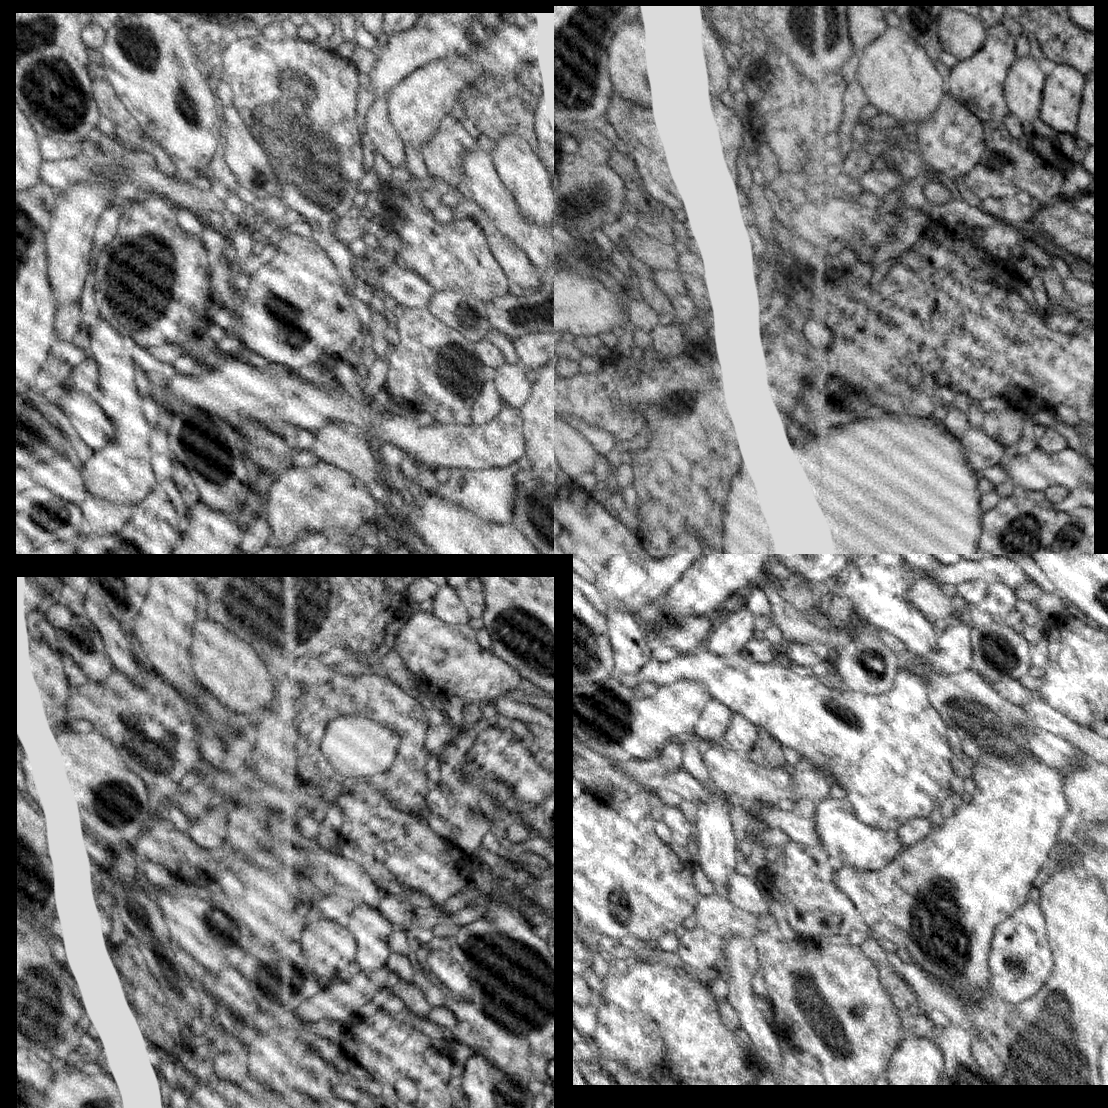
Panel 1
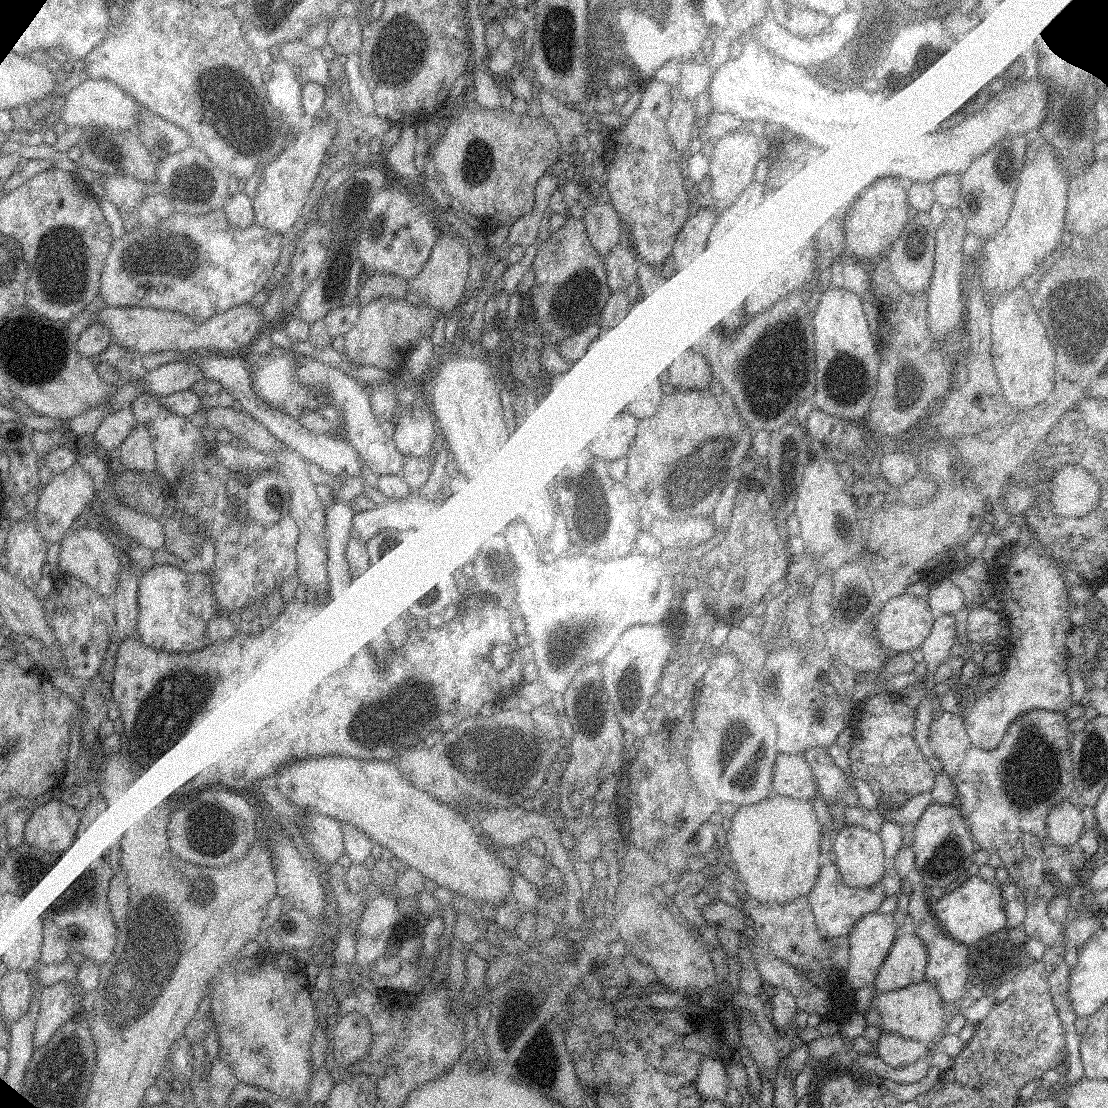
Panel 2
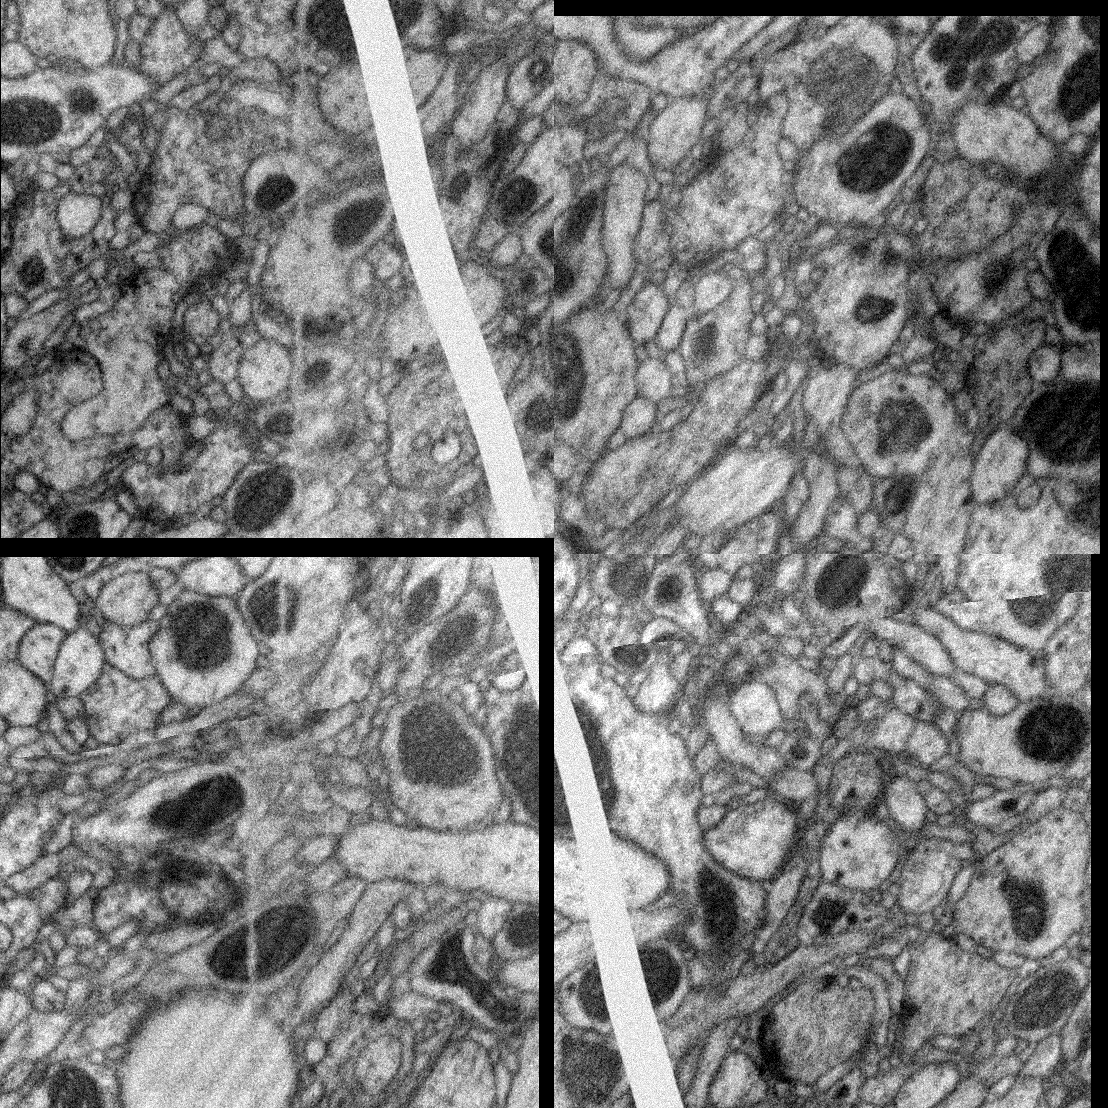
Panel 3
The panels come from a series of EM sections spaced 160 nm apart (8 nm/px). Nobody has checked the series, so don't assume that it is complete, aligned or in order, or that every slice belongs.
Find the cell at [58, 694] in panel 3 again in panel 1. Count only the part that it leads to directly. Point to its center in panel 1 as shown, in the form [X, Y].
[1023, 92]

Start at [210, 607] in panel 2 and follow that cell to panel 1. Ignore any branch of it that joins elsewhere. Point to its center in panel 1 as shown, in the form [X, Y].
[858, 847]

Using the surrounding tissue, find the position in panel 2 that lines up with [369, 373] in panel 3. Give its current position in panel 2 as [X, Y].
[821, 562]

